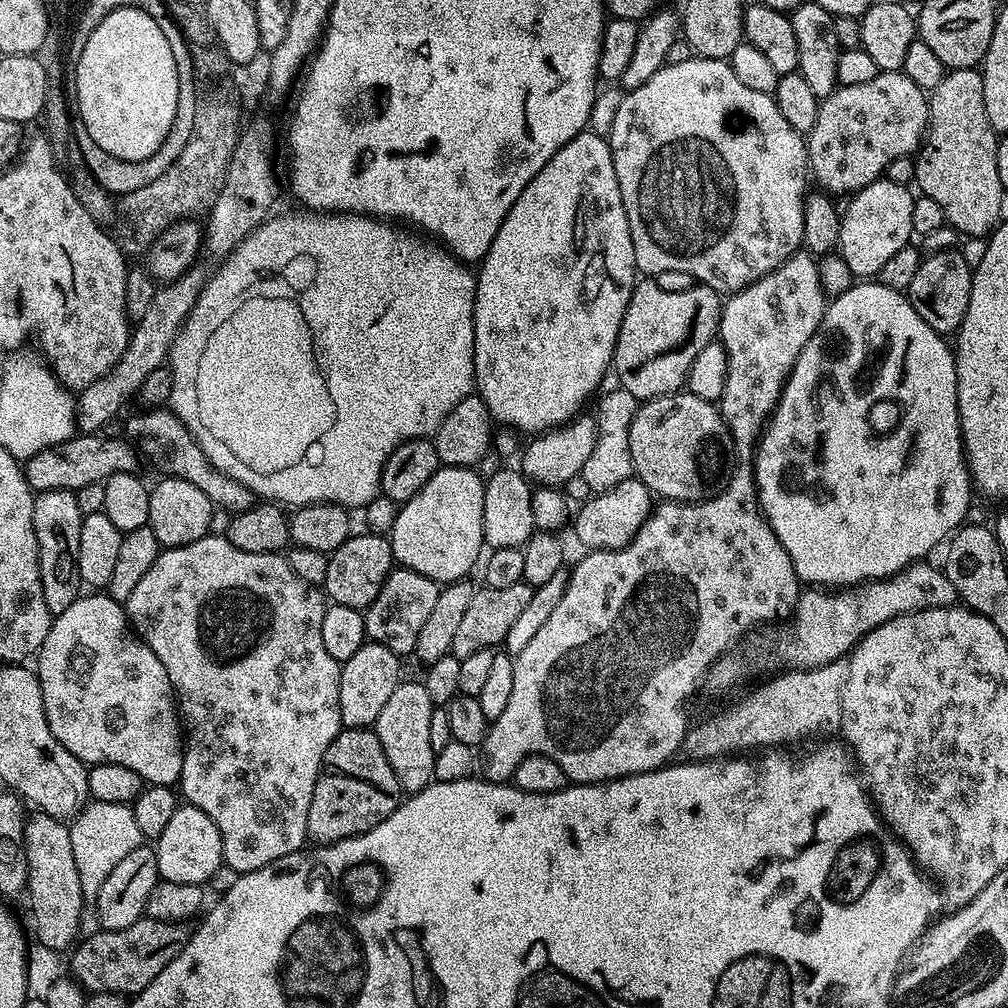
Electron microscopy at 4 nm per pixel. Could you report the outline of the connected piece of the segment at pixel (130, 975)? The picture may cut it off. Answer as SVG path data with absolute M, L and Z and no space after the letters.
M145 915L134 922L134 926L126 926L126 930L96 930L93 936L85 935L71 949L71 979L88 994L105 992L131 998L146 990L146 986L150 986L150 982L154 982L154 978L158 978L184 949L190 935L186 929L184 924L162 922Z

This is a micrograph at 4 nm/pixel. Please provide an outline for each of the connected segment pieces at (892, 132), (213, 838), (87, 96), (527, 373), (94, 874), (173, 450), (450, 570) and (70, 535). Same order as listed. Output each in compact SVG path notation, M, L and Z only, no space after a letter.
M902 70L880 72L870 78L870 82L861 82L859 86L837 86L830 98L820 102L818 122L814 122L814 130L806 136L811 175L825 193L861 192L867 184L872 184L887 173L894 158L912 156L919 149L927 130L928 96L914 86L914 82L910 82Z
M187 802L181 803L174 810L166 830L162 830L160 837L154 841L154 847L161 880L204 886L224 864L222 834L218 834L218 826L210 822L205 812Z
M137 8L114 10L110 14L106 14L106 18L102 18L102 22L98 22L98 26L94 26L94 34L90 34L90 38L86 38L86 50L82 50L82 54L75 57L74 64L76 64L76 100L74 96L74 108L78 113L79 120L85 123L90 138L100 145L103 150L106 150L106 153L113 155L115 158L126 160L150 158L162 146L163 140L170 133L171 122L174 121L175 110L178 105L178 73L174 66L170 42L166 42L166 37L162 34L162 26L158 26L158 22L154 22L154 18L150 18L150 14L146 14L146 10L138 10Z
M591 130L579 132L562 150L534 174L534 178L518 194L518 202L510 206L502 226L498 226L498 234L494 234L494 242L490 242L490 250L478 264L476 277L476 301L474 302L474 370L476 371L475 391L486 402L493 421L497 425L507 426L517 433L539 434L550 428L558 428L569 423L585 411L584 403L601 391L600 383L604 375L609 375L612 368L612 355L618 342L618 330L622 326L622 318L626 314L626 306L632 297L632 290L638 283L638 269L634 258L634 242L630 238L630 226L626 218L626 210L622 202L622 194L618 186L618 178L614 174L614 158L607 139Z
M93 799L71 821L68 833L74 845L74 863L78 866L78 879L82 882L85 897L95 898L102 882L110 878L110 870L130 854L130 850L141 847L142 837L138 822L134 822L131 807L118 802L98 802Z
M153 407L151 410L142 410L137 416L128 420L127 439L138 449L141 457L148 460L164 476L173 476L186 482L194 482L206 498L217 509L225 508L228 514L245 512L256 507L258 497L246 486L239 484L234 478L222 474L206 458L206 454L198 446L198 442L189 430L176 415L167 407Z
M442 466L437 472L435 472L435 474L433 474L430 478L430 482L426 482L426 486L422 486L422 490L418 490L418 494L414 494L414 498L410 498L400 504L400 513L398 514L398 518L394 522L394 526L390 533L390 539L392 542L392 558L399 567L414 570L418 574L422 574L426 578L430 578L438 586L447 586L463 581L465 577L467 577L464 575L466 575L476 563L476 567L481 563L482 553L486 548L484 543L484 527L482 526L482 502L484 501L485 481L482 479L482 476L480 480L478 473L479 471L470 468L450 468Z
M62 488L41 491L35 497L32 517L34 518L36 537L38 538L42 594L46 598L46 606L55 617L62 614L62 610L66 610L66 606L74 603L76 597L81 595L82 592L80 571L78 570L78 542L80 541L82 517L78 510L75 491Z

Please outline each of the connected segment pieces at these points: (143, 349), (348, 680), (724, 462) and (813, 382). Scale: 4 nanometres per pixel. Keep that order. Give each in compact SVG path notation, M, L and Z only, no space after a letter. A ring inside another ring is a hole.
M193 266L176 280L157 287L154 298L150 298L150 306L142 318L135 321L133 330L129 335L128 346L119 362L111 368L102 378L96 379L90 386L81 389L76 401L76 426L77 431L83 435L95 435L108 422L112 421L122 410L120 396L135 397L144 380L161 368L167 361L168 353L176 340L177 334L183 328L190 310L194 310L194 302L204 289L206 272L200 266Z
M366 642L354 654L354 658L343 661L340 665L340 689L338 706L340 722L344 728L372 728L378 714L390 699L390 694L402 683L400 676L401 657L391 652L386 646L375 642Z
M687 390L672 392L669 396L655 396L637 407L634 422L630 422L630 458L635 479L641 480L653 497L661 501L698 504L723 492L728 477L734 471L732 432L713 401L698 398Z
M856 282L825 307L824 317L814 338L810 338L802 354L798 354L798 362L794 362L794 370L786 382L784 393L761 435L754 457L754 471L756 499L764 513L764 519L774 530L778 542L782 542L786 554L790 554L790 562L794 562L794 570L805 585L815 586L820 590L848 590L870 580L886 580L890 576L897 576L911 564L931 557L928 555L940 543L943 545L969 519L968 507L972 504L974 481L964 455L964 438L960 435L956 354L949 341L947 344L944 340L947 339L941 333L922 322L918 310L914 310L903 291L891 289L879 282ZM808 428L912 428L912 464L908 464L908 472L904 472L904 468L900 468L900 472L892 472L892 468L888 468L888 472L880 472L880 476L876 476L876 468L872 468L872 460L868 460L868 456L832 456L832 460L824 456L824 460L816 460L816 452L808 452Z

